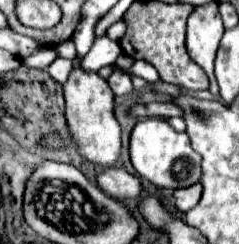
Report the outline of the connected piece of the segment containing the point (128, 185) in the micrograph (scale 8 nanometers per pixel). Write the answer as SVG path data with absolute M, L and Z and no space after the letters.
M107 168L97 174L95 182L99 184L99 188L103 192L107 192L109 196L113 196L121 202L137 198L143 192L141 180L123 168Z

